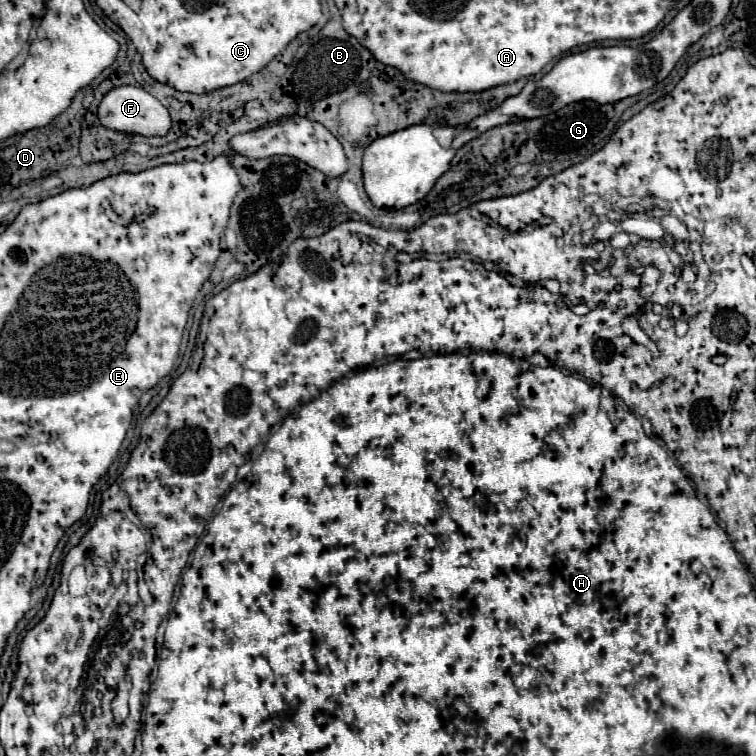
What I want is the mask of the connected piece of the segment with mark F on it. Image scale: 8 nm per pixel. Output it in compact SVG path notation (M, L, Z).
M123 85L123 87L115 87L111 89L101 105L99 105L99 119L101 125L113 131L121 131L121 133L129 133L129 135L145 135L145 137L163 137L169 133L171 129L171 117L167 107L163 107L153 95L149 95L145 89L141 87L131 87L131 85Z

